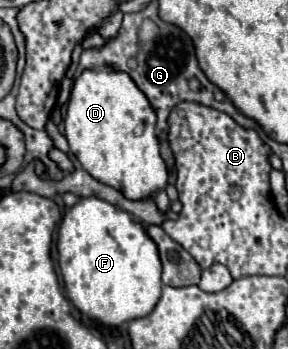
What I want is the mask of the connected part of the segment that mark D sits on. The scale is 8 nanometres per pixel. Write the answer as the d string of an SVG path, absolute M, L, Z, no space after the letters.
M110 68L82 72L80 78L74 82L64 124L70 152L74 154L78 164L102 184L116 188L128 200L146 200L166 188L168 172L164 160L160 158L160 142L156 136L156 112L128 74L112 72Z

